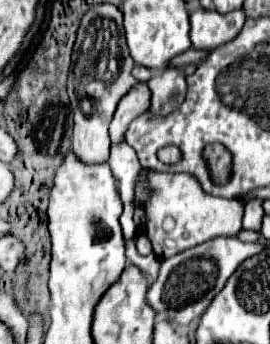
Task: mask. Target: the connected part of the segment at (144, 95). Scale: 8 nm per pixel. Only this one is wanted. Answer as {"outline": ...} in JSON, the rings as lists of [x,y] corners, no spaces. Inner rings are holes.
{"outline":[[[144,83],[134,85],[134,89],[130,89],[130,93],[126,93],[126,97],[122,97],[122,101],[116,107],[114,119],[110,123],[110,139],[112,139],[112,143],[122,141],[124,131],[130,125],[130,121],[136,119],[140,113],[144,113],[148,107],[150,107],[148,85],[144,85]]]}

